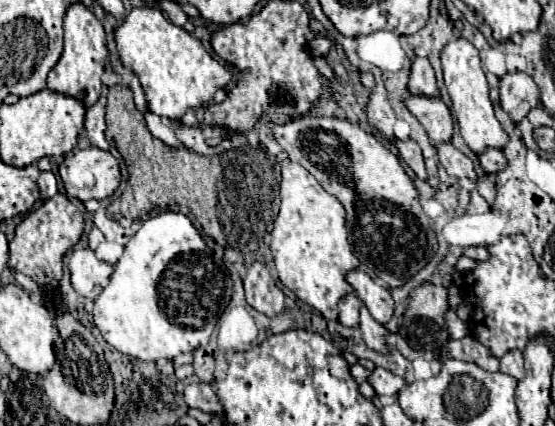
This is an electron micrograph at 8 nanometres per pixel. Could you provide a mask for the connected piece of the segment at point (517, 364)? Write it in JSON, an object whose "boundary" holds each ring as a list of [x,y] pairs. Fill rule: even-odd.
{"boundary":[[[509,350],[507,354],[503,354],[501,358],[501,372],[515,376],[517,380],[521,380],[525,376],[525,368],[523,368],[523,352],[521,350]]]}

